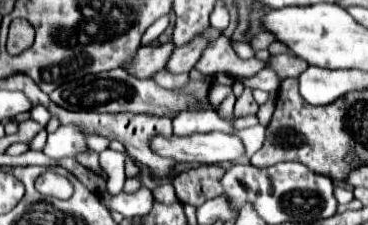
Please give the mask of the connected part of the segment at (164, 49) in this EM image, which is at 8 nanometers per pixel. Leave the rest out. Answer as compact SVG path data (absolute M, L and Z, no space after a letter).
M173 43L139 47L137 49L137 59L133 59L133 63L125 63L123 69L129 71L131 75L137 75L139 79L153 77L157 71L161 71L165 67L173 49L175 49Z

